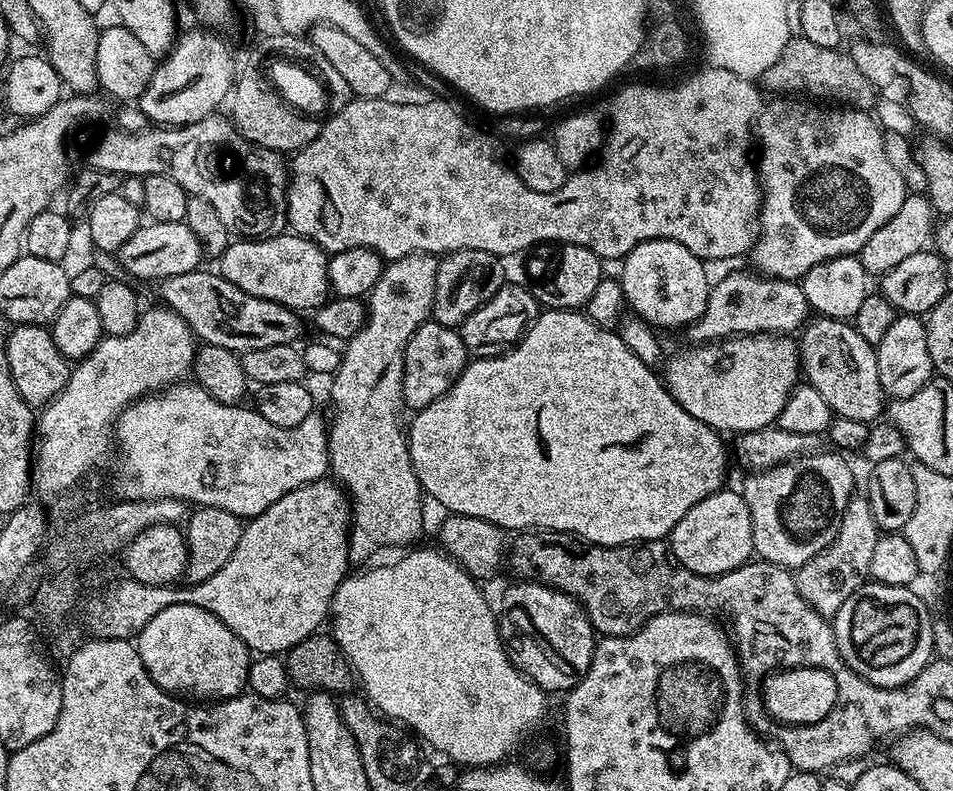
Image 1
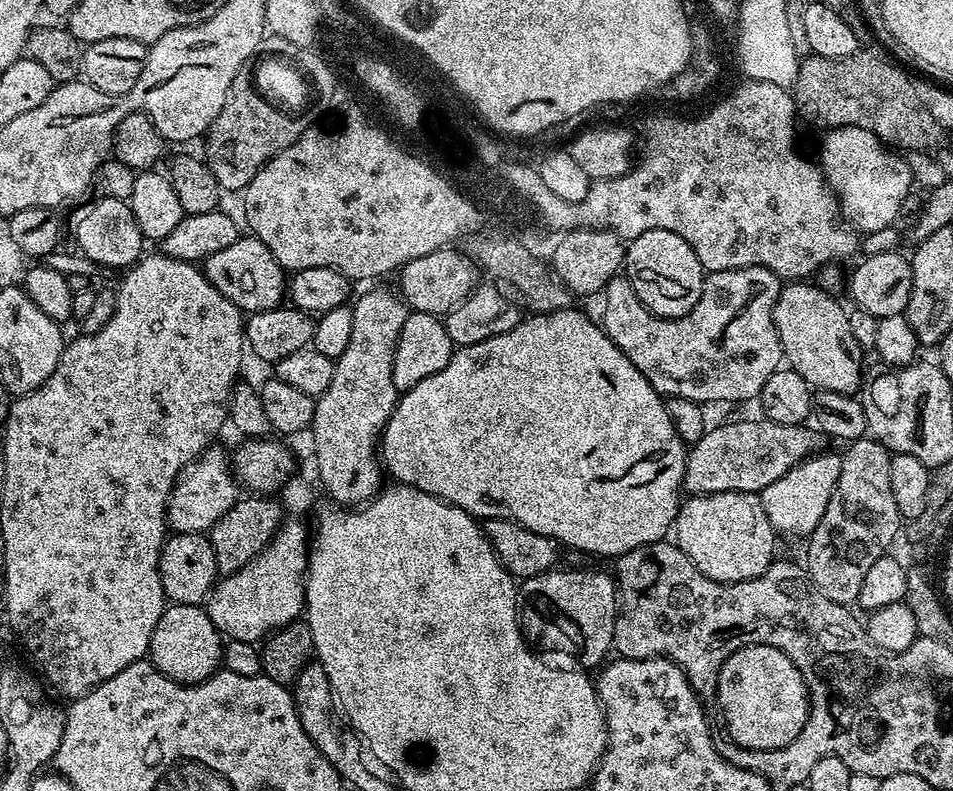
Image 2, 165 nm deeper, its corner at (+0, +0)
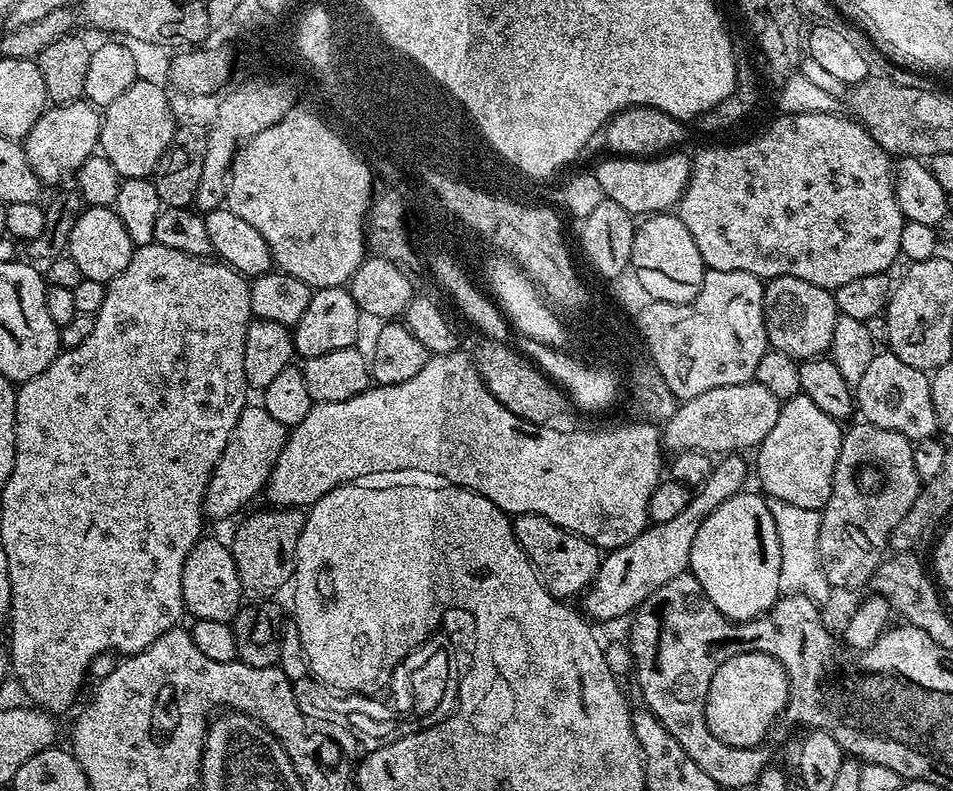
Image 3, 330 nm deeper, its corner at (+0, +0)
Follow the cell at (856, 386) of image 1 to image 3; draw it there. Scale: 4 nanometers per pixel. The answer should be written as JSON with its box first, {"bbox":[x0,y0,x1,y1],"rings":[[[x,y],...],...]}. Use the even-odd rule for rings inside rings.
{"bbox":[764,276,837,361],"rings":[[[775,276],[767,281],[766,292],[771,297],[764,313],[768,343],[775,351],[793,356],[796,361],[815,360],[823,357],[831,349],[834,338],[834,322],[837,318],[836,297],[829,289],[814,286],[814,282],[802,282],[802,278]]]}

